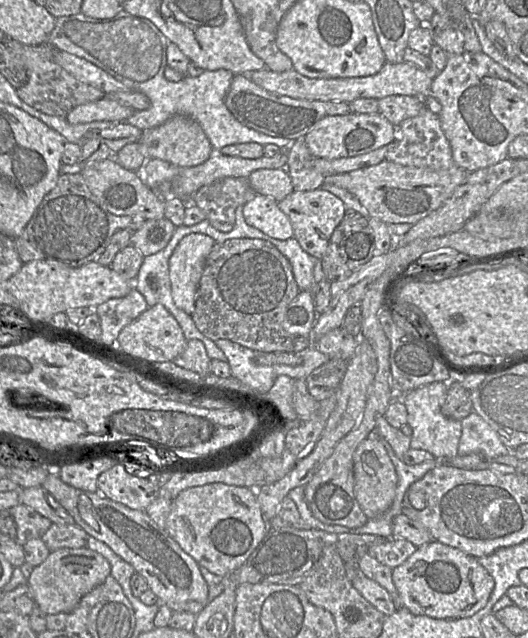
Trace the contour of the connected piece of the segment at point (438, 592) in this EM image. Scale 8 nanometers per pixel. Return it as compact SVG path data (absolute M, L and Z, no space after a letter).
M432 541L417 547L402 564L392 569L400 605L414 615L435 619L469 618L483 609L494 589L494 579L474 558L456 548Z

